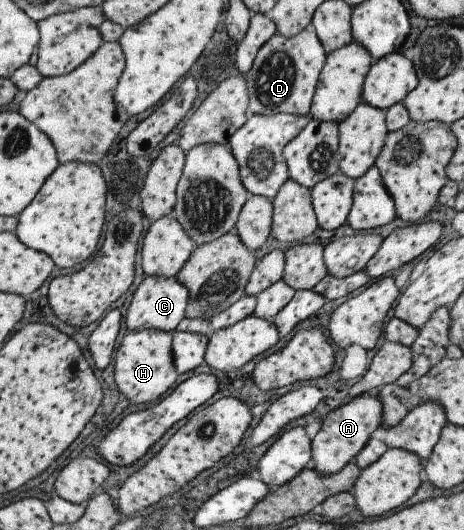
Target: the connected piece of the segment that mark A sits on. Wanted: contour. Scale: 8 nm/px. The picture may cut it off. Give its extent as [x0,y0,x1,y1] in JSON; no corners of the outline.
[312,392,383,474]

